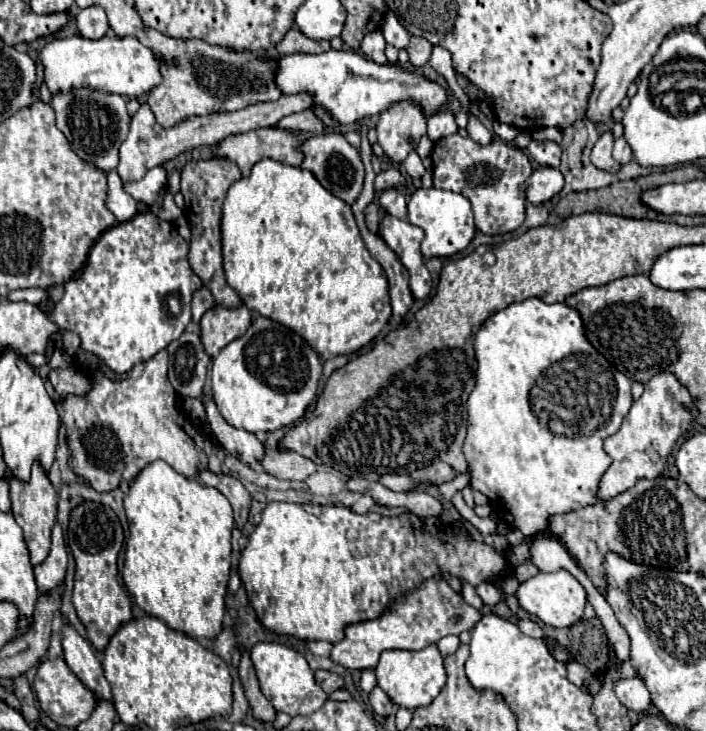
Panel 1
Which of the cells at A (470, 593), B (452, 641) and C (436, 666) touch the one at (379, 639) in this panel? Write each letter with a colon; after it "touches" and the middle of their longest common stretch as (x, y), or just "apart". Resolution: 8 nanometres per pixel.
A: touches (469, 604)
B: touches (446, 636)
C: touches (401, 649)

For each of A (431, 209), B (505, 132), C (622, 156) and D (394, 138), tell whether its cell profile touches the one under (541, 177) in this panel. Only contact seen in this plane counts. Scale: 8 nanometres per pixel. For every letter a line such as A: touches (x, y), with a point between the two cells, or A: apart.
A: apart
B: apart
C: apart
D: apart

